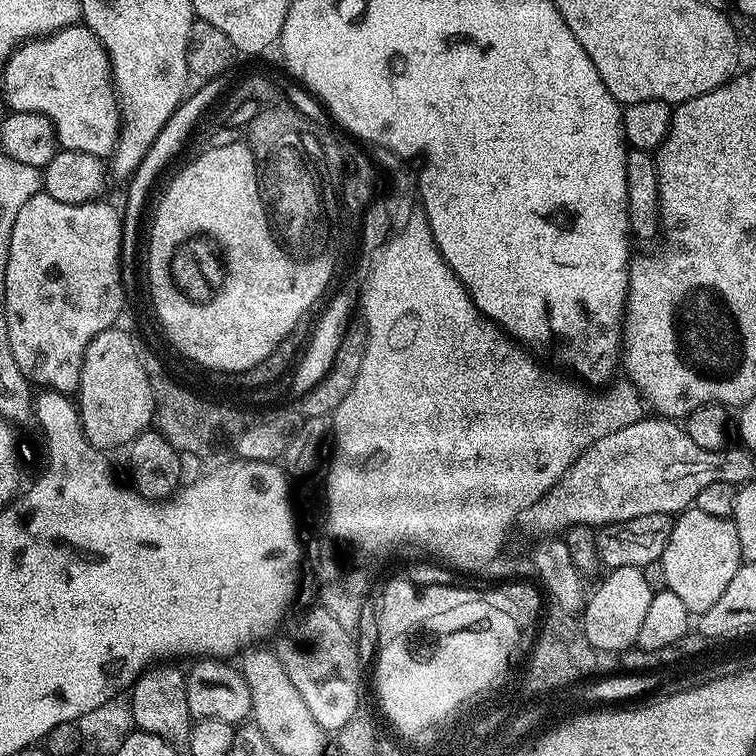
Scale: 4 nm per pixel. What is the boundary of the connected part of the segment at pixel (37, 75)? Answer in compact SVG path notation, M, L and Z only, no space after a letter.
M87 26L61 28L47 38L37 38L22 44L7 57L4 66L4 98L13 112L42 112L56 127L56 139L61 149L69 148L101 158L111 157L120 139L122 115L112 82L112 65L99 38Z

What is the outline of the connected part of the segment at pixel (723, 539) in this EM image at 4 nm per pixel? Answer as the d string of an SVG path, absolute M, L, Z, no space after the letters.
M693 506L675 517L658 568L664 571L667 591L678 594L690 614L699 614L710 610L710 606L722 598L741 563L738 530L731 519L702 514L702 510Z

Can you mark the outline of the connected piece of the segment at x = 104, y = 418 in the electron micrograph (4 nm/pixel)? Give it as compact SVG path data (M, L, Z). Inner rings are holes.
M113 326L102 330L86 346L86 354L82 362L82 378L78 389L78 411L80 413L80 427L82 434L95 448L109 450L131 444L135 436L140 435L152 424L152 396L150 384L146 378L146 371L138 362L137 351L132 343L133 333L123 332L120 326Z

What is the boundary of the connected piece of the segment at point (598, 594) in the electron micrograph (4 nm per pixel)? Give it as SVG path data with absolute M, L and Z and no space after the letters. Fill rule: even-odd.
M618 566L607 573L608 577L593 592L591 589L582 613L582 636L590 647L624 654L636 644L638 630L646 619L654 591L654 585L648 581L648 574L638 566Z

